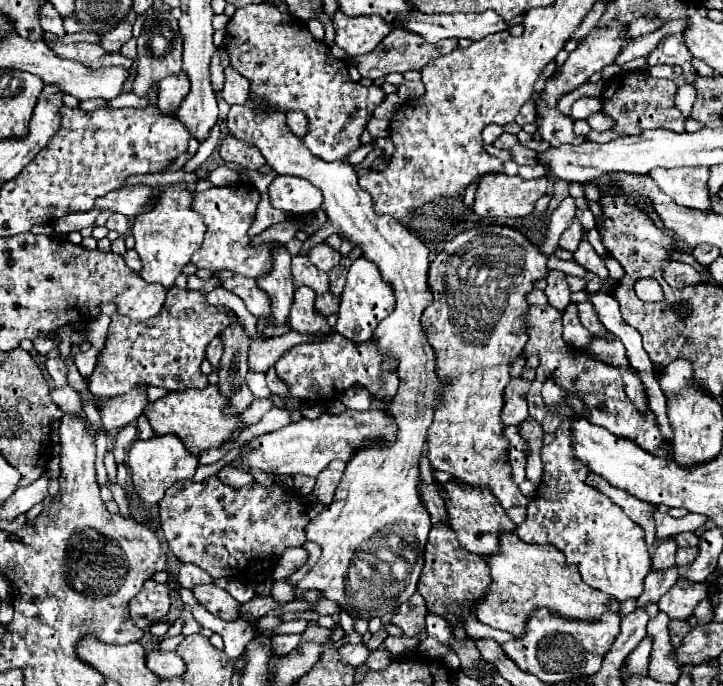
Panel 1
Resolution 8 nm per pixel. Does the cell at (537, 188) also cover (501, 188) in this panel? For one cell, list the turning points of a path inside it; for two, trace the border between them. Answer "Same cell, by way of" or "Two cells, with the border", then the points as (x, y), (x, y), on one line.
Same cell, by way of (519, 187)

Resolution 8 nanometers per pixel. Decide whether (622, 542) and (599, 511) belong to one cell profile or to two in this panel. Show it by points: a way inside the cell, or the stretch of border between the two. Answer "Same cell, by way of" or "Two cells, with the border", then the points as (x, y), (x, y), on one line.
Same cell, by way of (614, 536)

